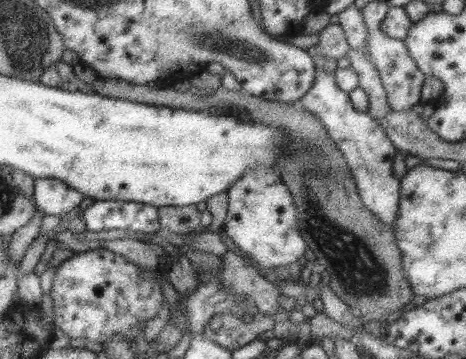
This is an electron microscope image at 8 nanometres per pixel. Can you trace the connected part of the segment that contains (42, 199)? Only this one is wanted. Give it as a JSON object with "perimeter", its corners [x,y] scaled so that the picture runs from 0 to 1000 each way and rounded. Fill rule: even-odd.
{"perimeter":[[[77,496],[71,515],[71,563],[77,582],[97,599],[112,596],[129,610],[182,552],[172,535],[142,521],[116,496]]]}

